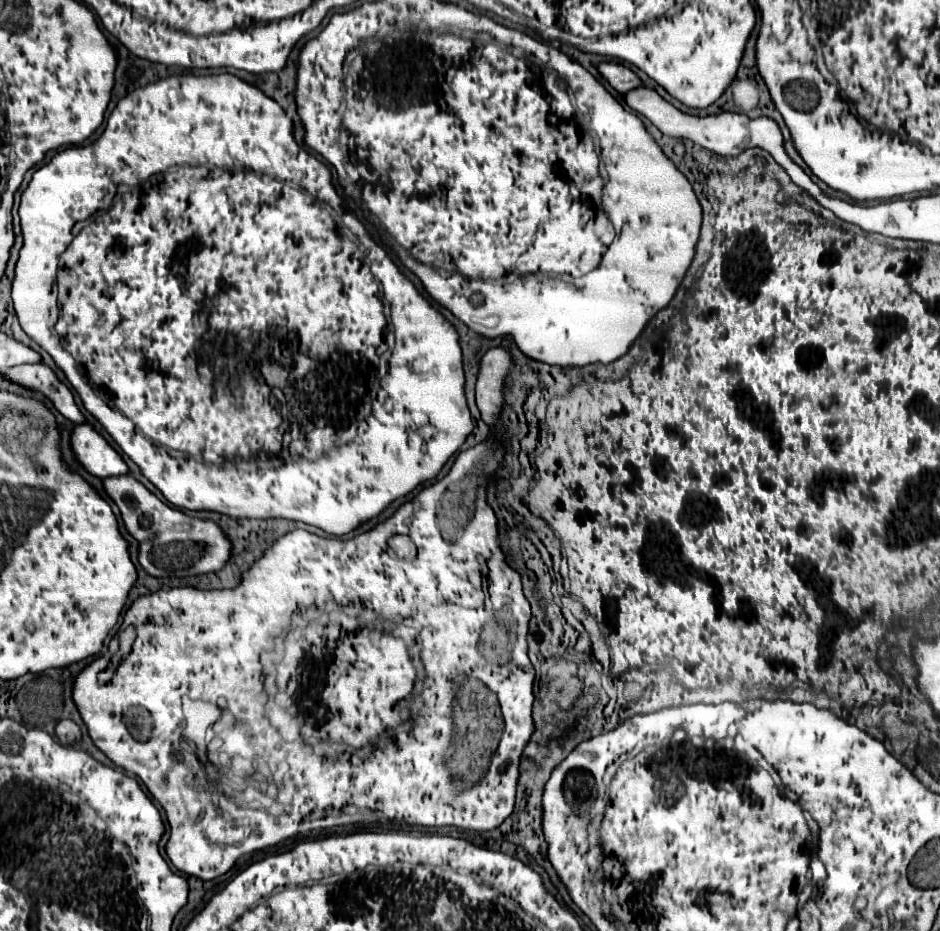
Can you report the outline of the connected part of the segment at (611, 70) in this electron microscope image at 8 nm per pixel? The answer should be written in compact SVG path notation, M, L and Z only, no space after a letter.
M603 62L603 64L599 64L599 72L611 84L611 88L615 88L619 94L627 94L635 88L641 88L641 80L637 78L637 74L629 68L625 68L623 64Z

